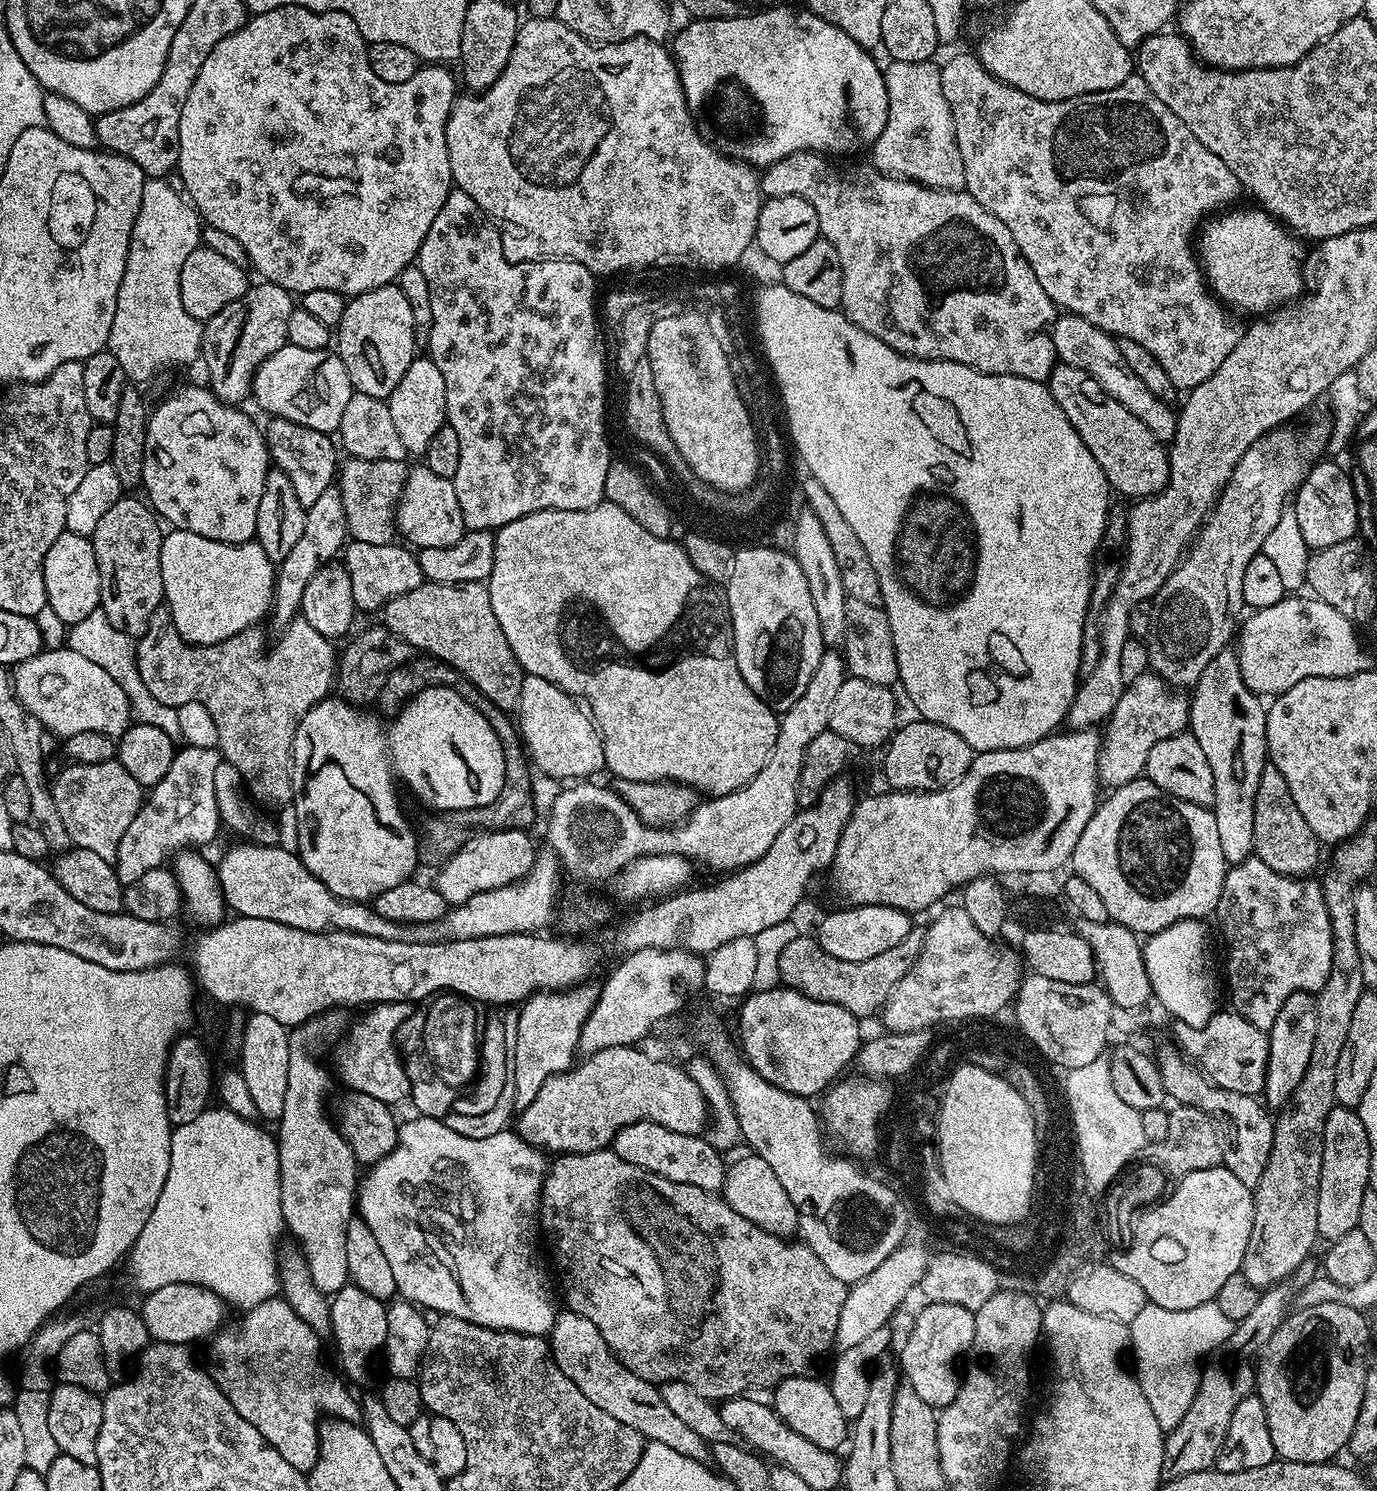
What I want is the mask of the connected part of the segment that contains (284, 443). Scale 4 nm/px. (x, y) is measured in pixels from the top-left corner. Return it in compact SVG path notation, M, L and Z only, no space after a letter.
M279 418L269 419L267 428L263 429L264 439L268 441L268 454L271 463L279 471L294 482L294 494L298 494L298 500L302 506L308 509L318 502L328 488L333 487L338 476L338 459L336 460L336 448L332 445L333 437L326 432L310 430L302 424L295 424L289 420Z

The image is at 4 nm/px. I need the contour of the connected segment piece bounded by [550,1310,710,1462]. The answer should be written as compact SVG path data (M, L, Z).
M557 1311L556 1321L550 1333L551 1340L551 1359L562 1370L562 1374L566 1374L566 1378L570 1378L570 1382L574 1382L574 1386L578 1386L578 1390L582 1390L582 1394L586 1394L586 1398L590 1398L590 1402L594 1402L594 1406L598 1406L598 1410L606 1410L606 1414L610 1414L610 1418L618 1418L618 1422L622 1422L627 1428L638 1430L644 1436L645 1441L670 1446L670 1450L678 1450L678 1454L691 1460L704 1462L709 1459L709 1445L705 1444L702 1438L698 1438L698 1434L694 1434L694 1430L690 1430L690 1426L686 1422L682 1422L682 1418L678 1418L678 1414L674 1414L674 1410L670 1410L670 1406L666 1406L659 1387L653 1381L634 1374L612 1353L606 1338L602 1338L598 1326L594 1326L594 1322L590 1322L590 1318L582 1318L582 1314L577 1312Z

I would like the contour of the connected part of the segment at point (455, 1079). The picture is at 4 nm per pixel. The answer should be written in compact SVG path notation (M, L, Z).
M439 993L429 1003L426 1022L422 1024L422 1046L427 1050L447 1085L463 1089L475 1079L479 1071L480 1021L470 1000L456 993Z

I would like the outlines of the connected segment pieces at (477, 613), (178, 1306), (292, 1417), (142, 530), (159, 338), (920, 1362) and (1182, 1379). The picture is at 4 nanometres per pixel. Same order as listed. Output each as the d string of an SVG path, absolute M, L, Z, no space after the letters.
M426 582L418 586L418 590L410 590L394 598L389 604L385 604L382 615L384 615L383 627L389 628L395 636L406 641L413 650L442 659L456 668L465 676L469 685L491 700L496 708L500 708L507 714L519 709L522 682L526 673L520 667L518 658L514 658L514 650L510 650L510 642L506 642L506 634L502 634L502 626L498 626L494 606L490 606L487 583L434 584Z
M197 1284L158 1286L158 1290L147 1293L143 1299L144 1305L139 1305L138 1311L146 1322L149 1337L153 1341L162 1340L171 1344L191 1345L192 1340L206 1339L207 1341L215 1337L225 1323L223 1322L225 1301L210 1289Z
M277 1294L266 1302L258 1302L242 1316L244 1317L241 1318L240 1324L234 1325L233 1328L225 1327L211 1341L212 1378L222 1390L222 1394L230 1398L234 1408L295 1468L307 1469L310 1464L308 1435L315 1430L320 1415L337 1416L340 1422L352 1422L355 1421L352 1420L355 1416L357 1419L361 1415L361 1405L344 1389L345 1381L339 1375L336 1377L320 1361L321 1337L309 1324L302 1322L302 1318L298 1318L294 1306L290 1306L290 1302L285 1300L283 1295Z
M125 495L106 514L102 522L92 531L91 542L94 546L94 558L98 562L100 575L100 607L104 608L106 618L131 638L139 638L149 631L148 623L152 615L165 603L164 582L162 580L162 562L160 561L160 542L162 539L161 521L155 511L143 499L135 500L135 495Z
M147 177L142 204L132 227L126 270L118 290L114 321L108 335L107 351L122 363L125 377L136 384L150 379L164 364L190 364L199 361L204 340L204 324L186 310L181 294L181 272L186 259L201 245L202 218L195 207L163 177Z
M925 1303L925 1308L916 1316L912 1324L912 1333L900 1352L899 1371L908 1379L913 1397L926 1402L930 1407L942 1410L954 1398L960 1389L961 1373L956 1372L956 1363L971 1349L974 1338L973 1311L956 1304Z
M1215 1302L1194 1306L1190 1310L1166 1310L1145 1303L1130 1325L1130 1352L1136 1355L1134 1375L1140 1384L1154 1418L1175 1422L1196 1397L1200 1386L1202 1361L1230 1338L1234 1322L1218 1310Z

